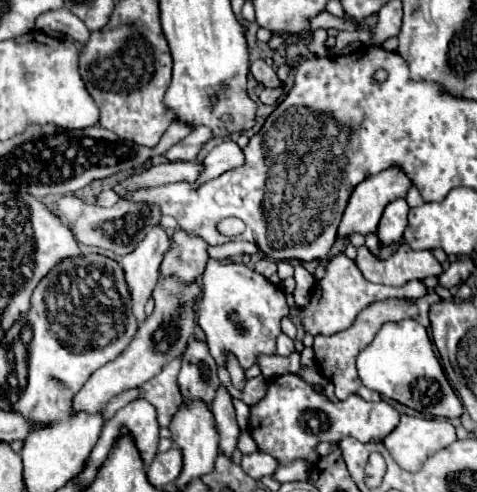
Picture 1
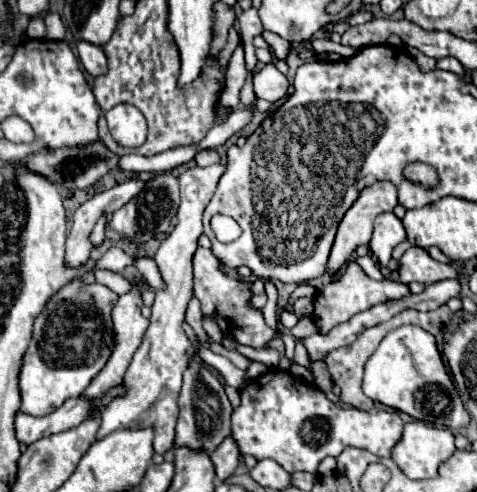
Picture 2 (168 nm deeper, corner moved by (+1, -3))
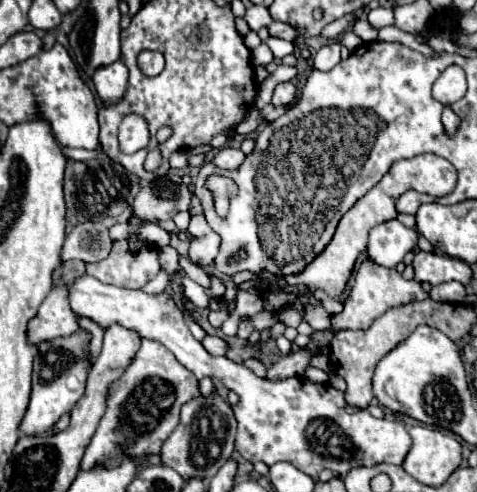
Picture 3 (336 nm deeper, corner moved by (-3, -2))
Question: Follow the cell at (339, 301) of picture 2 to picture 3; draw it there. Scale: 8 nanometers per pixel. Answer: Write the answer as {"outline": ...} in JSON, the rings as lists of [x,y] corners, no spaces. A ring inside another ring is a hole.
{"outline":[[[363,261],[355,273],[355,285],[351,287],[343,303],[343,311],[331,317],[331,331],[339,333],[343,329],[367,329],[373,323],[373,319],[383,315],[387,309],[409,303],[409,301],[423,301],[427,297],[429,293],[423,291],[421,283],[413,279],[411,281],[403,279],[401,273],[397,273],[397,269],[387,269],[387,267]]]}

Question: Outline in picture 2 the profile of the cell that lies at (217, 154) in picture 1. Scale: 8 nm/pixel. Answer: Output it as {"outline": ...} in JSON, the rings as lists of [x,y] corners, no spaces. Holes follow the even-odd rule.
{"outline":[[[213,164],[207,168],[187,168],[183,174],[179,174],[178,181],[181,186],[181,206],[177,212],[177,226],[167,236],[167,240],[161,244],[161,248],[155,252],[155,262],[161,270],[161,276],[167,284],[165,290],[155,290],[155,304],[151,306],[151,324],[143,336],[141,346],[137,348],[133,362],[127,368],[127,374],[123,378],[125,392],[117,398],[113,398],[107,408],[101,414],[101,428],[97,432],[97,440],[105,438],[107,434],[121,430],[121,428],[153,428],[153,448],[157,454],[165,454],[173,446],[175,438],[175,422],[179,416],[177,398],[181,390],[183,372],[189,364],[191,352],[195,348],[191,346],[189,338],[185,336],[181,322],[185,320],[187,304],[193,296],[191,292],[191,256],[197,248],[197,238],[203,232],[201,216],[205,206],[209,204],[217,182],[223,174],[223,164]]]}

